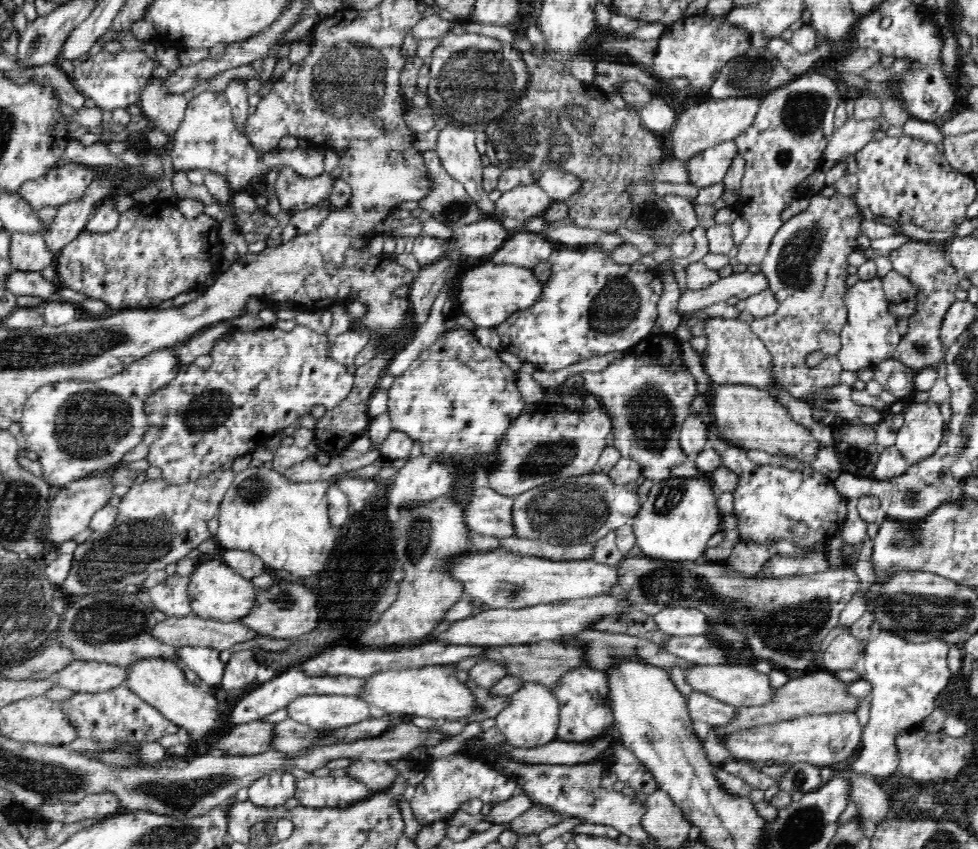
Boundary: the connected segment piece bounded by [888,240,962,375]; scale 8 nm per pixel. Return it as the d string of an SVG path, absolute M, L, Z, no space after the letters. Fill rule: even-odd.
M914 240L893 250L888 258L894 267L893 270L907 277L919 288L915 298L914 314L903 324L903 334L895 348L893 358L914 371L923 368L938 368L938 372L942 375L948 348L940 339L940 328L942 328L942 320L948 308L956 300L954 292L959 288L961 274L951 266L946 250L938 242Z

